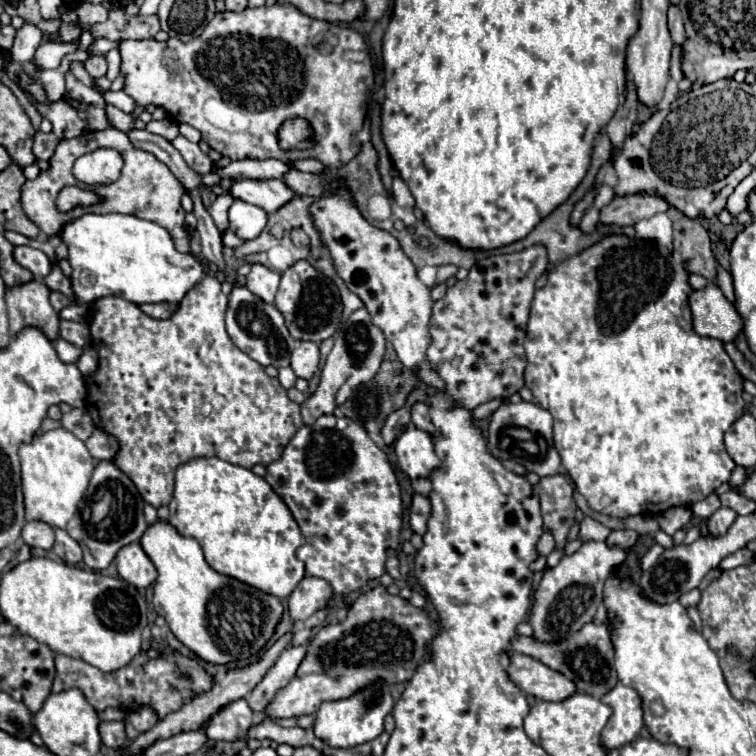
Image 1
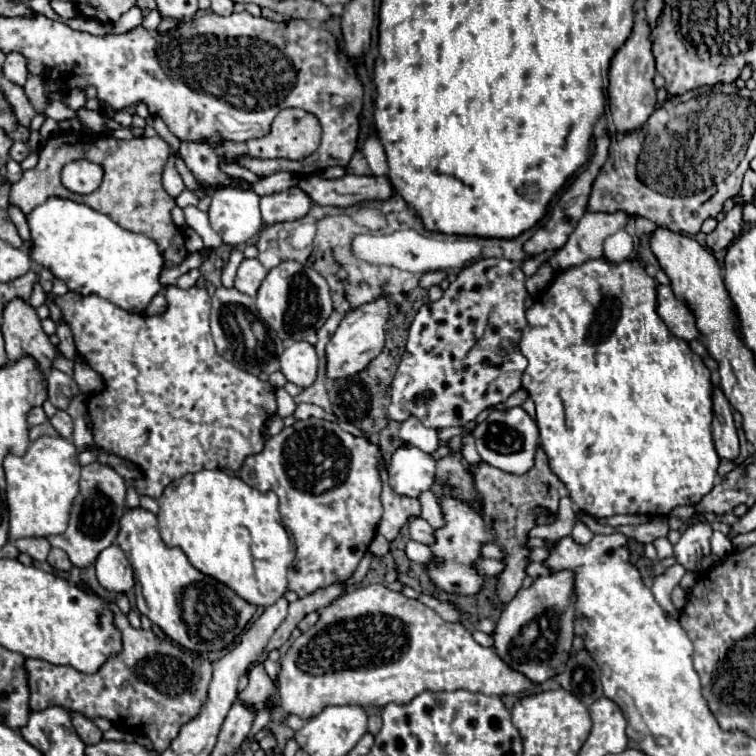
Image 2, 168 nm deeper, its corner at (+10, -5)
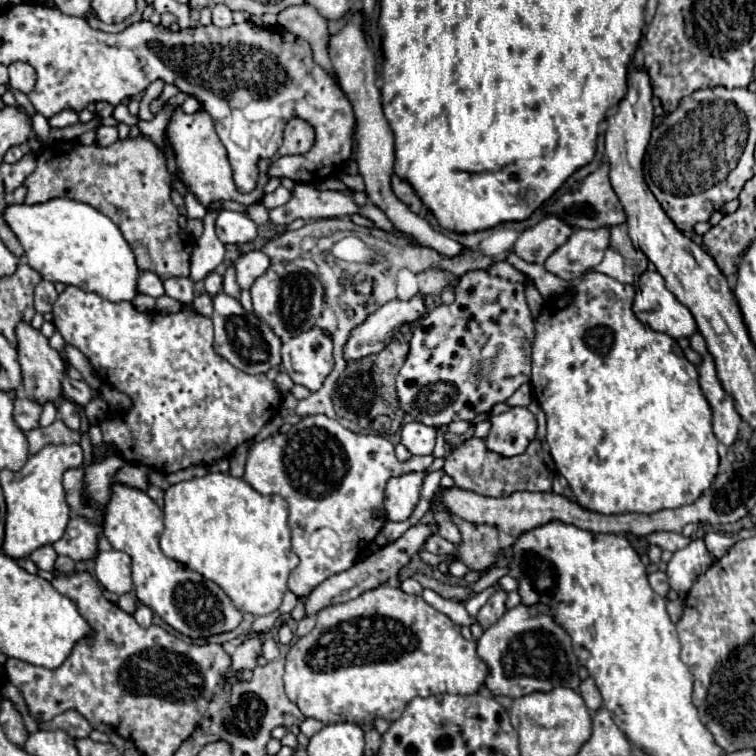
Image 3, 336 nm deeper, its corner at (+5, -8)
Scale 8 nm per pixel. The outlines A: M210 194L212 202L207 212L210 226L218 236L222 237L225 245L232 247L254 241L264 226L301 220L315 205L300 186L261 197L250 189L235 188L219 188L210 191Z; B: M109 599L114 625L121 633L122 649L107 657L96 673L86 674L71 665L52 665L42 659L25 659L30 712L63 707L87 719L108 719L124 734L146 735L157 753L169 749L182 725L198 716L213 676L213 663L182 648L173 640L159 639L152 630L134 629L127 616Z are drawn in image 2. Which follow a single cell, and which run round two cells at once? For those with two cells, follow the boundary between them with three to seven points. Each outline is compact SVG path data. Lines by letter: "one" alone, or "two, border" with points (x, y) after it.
A: two, border (260, 197), (258, 200), (258, 210), (264, 225)
B: one

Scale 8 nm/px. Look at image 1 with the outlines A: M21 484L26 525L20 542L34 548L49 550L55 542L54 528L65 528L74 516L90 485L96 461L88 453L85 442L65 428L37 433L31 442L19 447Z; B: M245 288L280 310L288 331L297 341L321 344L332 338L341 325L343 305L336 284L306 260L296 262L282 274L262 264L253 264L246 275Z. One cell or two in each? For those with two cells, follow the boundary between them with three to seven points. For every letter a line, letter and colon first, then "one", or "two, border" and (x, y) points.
A: two, border (27, 521), (40, 519), (53, 529)
B: two, border (281, 274), (277, 289), (273, 304)

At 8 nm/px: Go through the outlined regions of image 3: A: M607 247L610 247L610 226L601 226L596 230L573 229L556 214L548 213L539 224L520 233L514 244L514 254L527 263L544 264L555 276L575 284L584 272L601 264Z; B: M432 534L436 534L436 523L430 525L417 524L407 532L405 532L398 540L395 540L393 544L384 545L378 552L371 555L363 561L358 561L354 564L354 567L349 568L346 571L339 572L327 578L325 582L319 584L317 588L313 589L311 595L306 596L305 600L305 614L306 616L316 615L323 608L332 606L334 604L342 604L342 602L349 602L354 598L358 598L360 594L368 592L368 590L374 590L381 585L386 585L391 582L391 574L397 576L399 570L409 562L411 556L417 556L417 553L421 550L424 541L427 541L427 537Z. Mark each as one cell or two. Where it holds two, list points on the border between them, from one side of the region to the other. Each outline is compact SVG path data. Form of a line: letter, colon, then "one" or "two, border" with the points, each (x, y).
A: two, border (574, 229), (566, 241), (544, 263)
B: one

